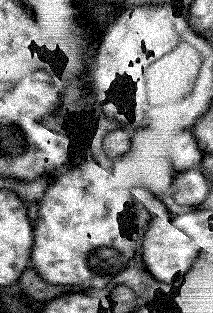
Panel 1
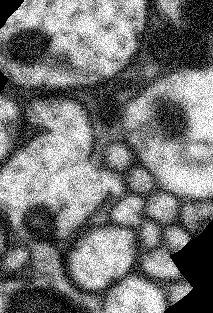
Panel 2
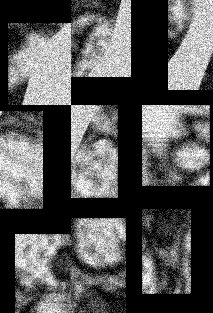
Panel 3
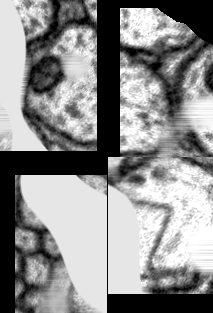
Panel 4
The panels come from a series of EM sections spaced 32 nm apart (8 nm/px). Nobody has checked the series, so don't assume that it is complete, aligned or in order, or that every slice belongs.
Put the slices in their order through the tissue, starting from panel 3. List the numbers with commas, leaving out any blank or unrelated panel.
3, 2, 4, 1

